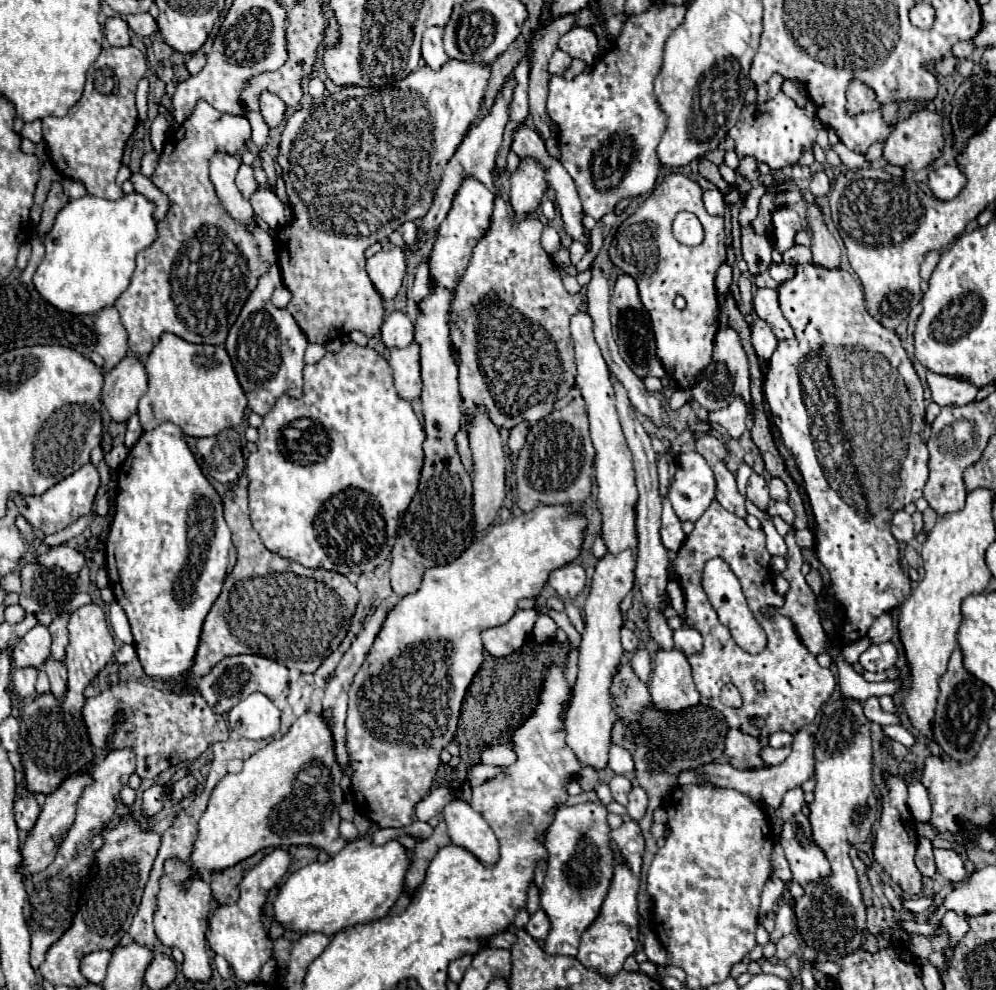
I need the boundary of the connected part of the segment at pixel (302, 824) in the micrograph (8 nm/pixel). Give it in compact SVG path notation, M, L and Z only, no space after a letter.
M305 711L291 729L281 737L259 749L243 763L243 771L235 775L225 775L211 793L207 811L199 821L199 837L191 855L193 869L197 873L221 871L237 865L239 861L251 857L261 849L291 847L291 845L315 845L325 849L331 857L343 849L343 839L337 829L341 823L339 805L343 803L343 791L339 781L343 777L343 767L335 759L335 741L331 735L331 725L325 721L323 713Z

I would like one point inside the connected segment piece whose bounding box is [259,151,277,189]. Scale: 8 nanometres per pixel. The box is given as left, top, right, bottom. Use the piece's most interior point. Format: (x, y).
(268, 164)

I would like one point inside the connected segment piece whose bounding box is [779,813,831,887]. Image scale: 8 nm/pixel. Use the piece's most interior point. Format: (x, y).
(808, 864)

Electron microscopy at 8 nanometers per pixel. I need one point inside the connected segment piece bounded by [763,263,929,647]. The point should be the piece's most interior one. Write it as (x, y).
(844, 395)

